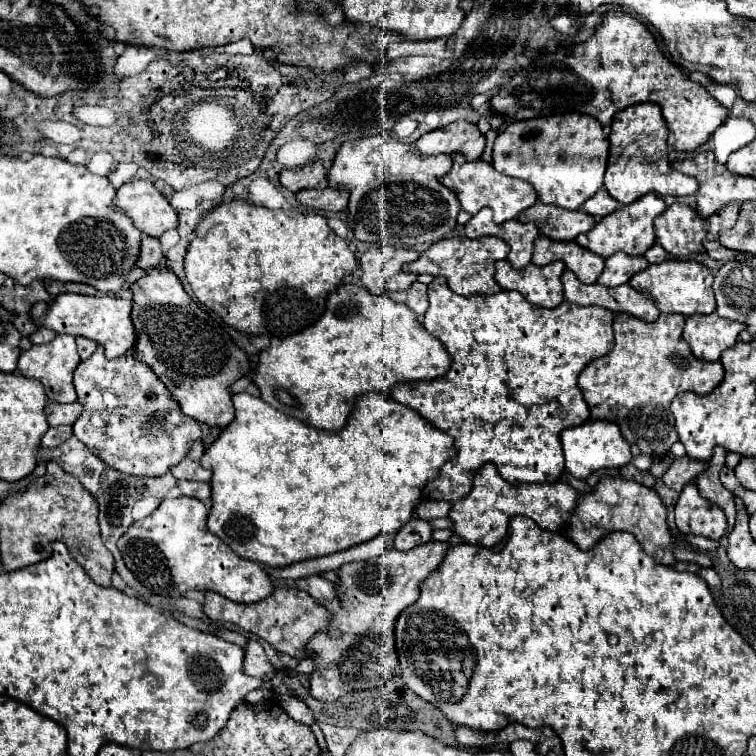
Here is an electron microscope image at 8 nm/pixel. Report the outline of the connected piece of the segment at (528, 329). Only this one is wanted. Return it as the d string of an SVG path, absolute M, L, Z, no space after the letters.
M434 277L434 281L428 285L428 299L430 299L430 307L424 315L424 329L428 333L432 333L436 339L440 339L446 349L448 349L448 355L452 359L452 367L450 371L440 377L440 379L434 379L434 381L426 381L426 383L400 383L398 389L394 387L392 389L392 399L402 403L402 405L408 405L410 409L416 409L428 423L432 423L434 427L446 431L448 435L454 437L456 441L456 449L458 449L458 455L448 459L444 469L440 471L438 479L430 481L426 487L424 487L424 497L428 495L430 499L442 499L442 501L458 501L458 499L464 499L466 497L466 487L472 487L472 481L474 481L474 475L478 473L478 469L492 461L500 475L504 475L506 481L510 483L554 483L560 479L562 471L564 471L564 453L562 453L562 441L560 441L560 431L568 429L568 427L576 427L576 425L582 425L586 423L586 417L590 419L590 415L586 415L586 401L578 389L578 375L580 371L594 359L602 357L602 355L608 355L610 349L614 347L614 331L612 331L612 323L614 323L614 315L604 309L604 307L598 307L598 305L586 305L586 307L580 307L580 305L574 305L570 301L564 301L562 305L558 305L556 309L544 309L544 307L536 307L536 305L530 305L524 297L520 297L520 293L516 291L500 291L500 293L494 293L494 295L488 295L488 297L460 297L456 293L452 293L446 285L446 279L444 277Z

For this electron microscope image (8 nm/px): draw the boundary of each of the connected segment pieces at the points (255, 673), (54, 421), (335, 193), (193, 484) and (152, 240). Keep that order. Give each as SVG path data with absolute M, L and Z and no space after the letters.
M250 641L244 649L244 671L252 677L270 677L276 673L276 667L268 661L264 647L258 641Z
M48 401L48 405L46 405L48 423L52 427L58 427L58 425L74 425L74 421L80 417L80 413L82 413L82 405L80 403L62 405L62 403Z
M326 187L324 191L316 191L318 195L312 195L312 189L304 189L296 193L296 199L312 209L322 209L322 211L344 211L348 207L348 193L344 189L330 189Z
M178 481L178 487L186 497L196 497L200 501L208 501L212 497L212 487L210 483L202 481Z
M144 237L142 247L140 247L140 265L144 269L154 269L156 265L160 265L164 259L160 241L156 237Z

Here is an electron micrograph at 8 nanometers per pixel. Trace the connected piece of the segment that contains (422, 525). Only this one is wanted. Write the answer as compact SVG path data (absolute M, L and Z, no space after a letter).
M412 519L408 521L394 537L394 547L400 551L414 549L418 545L424 545L432 539L432 525L424 519Z

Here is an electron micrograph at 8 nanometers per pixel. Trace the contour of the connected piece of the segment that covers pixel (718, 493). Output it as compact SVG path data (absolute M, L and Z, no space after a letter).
M716 447L714 455L710 459L710 465L704 473L700 473L700 477L696 479L696 485L700 489L700 495L716 505L720 505L726 513L726 521L728 521L728 531L734 527L736 521L736 506L734 503L734 495L724 489L718 481L718 475L722 471L722 467L726 465L726 449Z

